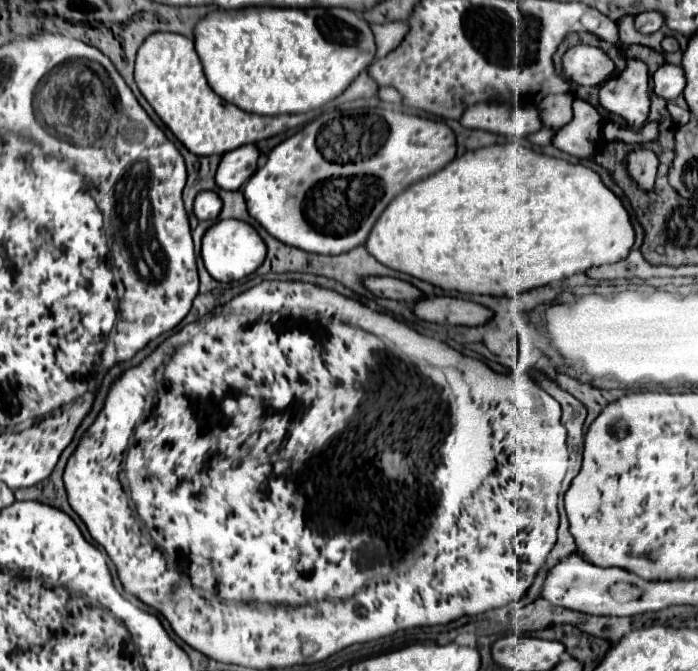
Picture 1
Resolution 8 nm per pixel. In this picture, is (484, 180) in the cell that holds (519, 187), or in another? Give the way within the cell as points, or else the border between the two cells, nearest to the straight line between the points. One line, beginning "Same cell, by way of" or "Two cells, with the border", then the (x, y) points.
Same cell, by way of (502, 201)

